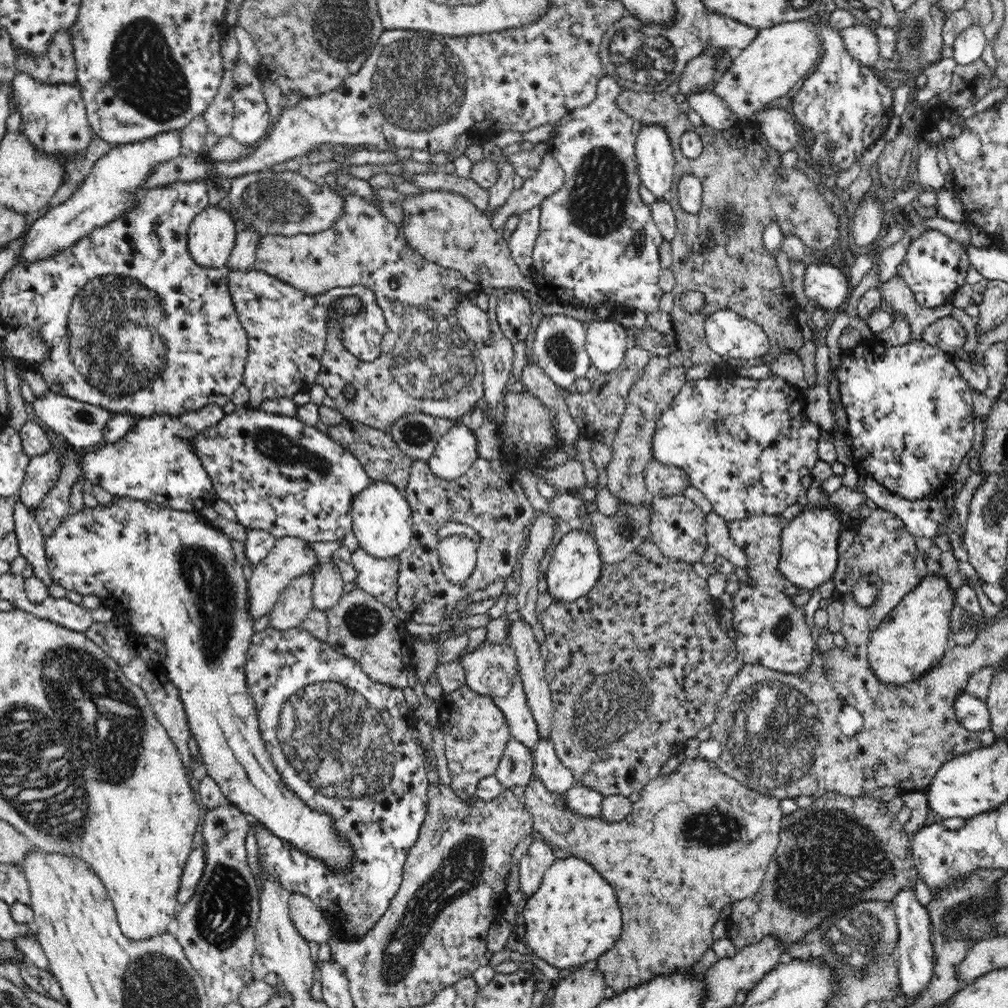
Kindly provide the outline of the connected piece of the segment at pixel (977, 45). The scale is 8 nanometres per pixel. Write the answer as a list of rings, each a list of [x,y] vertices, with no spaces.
[[[972,25],[956,37],[952,46],[952,58],[956,64],[970,64],[980,59],[986,48],[986,37],[982,29],[981,26]]]

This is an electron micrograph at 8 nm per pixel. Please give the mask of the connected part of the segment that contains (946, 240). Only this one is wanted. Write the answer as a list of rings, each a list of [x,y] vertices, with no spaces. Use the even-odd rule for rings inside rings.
[[[927,230],[923,232],[920,238],[913,240],[909,244],[905,256],[904,262],[898,267],[898,275],[900,275],[904,279],[904,282],[912,289],[914,299],[916,299],[918,304],[929,309],[936,309],[950,302],[954,291],[967,284],[966,278],[969,269],[972,268],[966,256],[964,246],[939,230]]]

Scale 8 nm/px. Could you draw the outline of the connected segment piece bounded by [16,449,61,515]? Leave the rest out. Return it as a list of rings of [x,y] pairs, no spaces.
[[[52,449],[46,454],[31,457],[16,499],[20,499],[24,507],[30,509],[34,515],[42,499],[50,492],[60,475],[60,466]]]

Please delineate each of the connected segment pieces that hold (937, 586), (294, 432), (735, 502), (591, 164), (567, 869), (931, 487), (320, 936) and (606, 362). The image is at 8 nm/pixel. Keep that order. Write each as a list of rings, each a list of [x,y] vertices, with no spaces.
[[[930,574],[914,590],[911,590],[889,616],[881,622],[870,635],[867,642],[867,659],[870,668],[874,671],[876,678],[882,683],[892,687],[918,680],[929,670],[938,666],[944,658],[946,651],[952,645],[949,638],[951,631],[951,612],[954,606],[954,591],[948,587],[944,577],[934,577]]]
[[[236,409],[202,430],[189,444],[206,469],[217,498],[233,508],[237,522],[250,530],[264,530],[277,539],[298,537],[310,542],[342,539],[351,530],[353,498],[372,482],[352,449],[290,415]]]
[[[772,375],[763,379],[746,377],[732,378],[728,376],[719,379],[705,379],[686,381],[672,400],[670,407],[658,418],[655,431],[652,436],[652,459],[666,466],[676,466],[686,471],[690,484],[695,486],[712,503],[713,510],[722,518],[729,521],[743,521],[744,519],[758,515],[779,515],[798,500],[803,491],[800,483],[803,476],[810,475],[814,465],[819,461],[818,439],[822,430],[812,421],[802,421],[804,416],[803,402],[799,391],[795,390],[778,375]]]
[[[602,77],[597,84],[597,95],[595,99],[588,106],[582,106],[565,114],[561,118],[557,133],[547,142],[553,157],[564,169],[565,181],[557,193],[545,198],[539,206],[541,219],[539,222],[538,236],[536,236],[536,242],[534,242],[534,248],[531,254],[533,267],[530,271],[530,279],[535,284],[537,292],[540,295],[550,294],[550,296],[554,296],[554,300],[558,300],[558,302],[562,302],[562,304],[572,304],[572,306],[578,306],[578,308],[591,308],[592,310],[596,310],[596,308],[600,308],[600,306],[604,306],[604,304],[612,304],[616,309],[613,315],[642,311],[648,316],[649,314],[659,311],[660,300],[664,294],[659,288],[658,280],[664,269],[660,263],[659,250],[665,240],[655,225],[653,216],[651,215],[651,208],[648,204],[644,203],[642,199],[640,199],[640,195],[638,195],[638,186],[640,186],[641,182],[635,159],[635,142],[643,124],[637,118],[626,114],[617,105],[617,96],[624,89],[626,88],[620,85],[614,77]]]
[[[556,859],[546,870],[536,894],[527,897],[523,915],[525,938],[533,954],[565,972],[591,965],[616,944],[622,932],[620,903],[612,886],[584,859]]]
[[[922,340],[896,347],[877,341],[862,342],[843,352],[836,379],[848,419],[853,462],[861,473],[908,500],[937,493],[950,481],[973,447],[976,416],[968,381],[946,351]]]
[[[305,894],[289,896],[290,916],[296,930],[307,940],[327,943],[332,936],[332,926],[322,909],[318,908]]]
[[[613,318],[590,324],[585,347],[591,364],[604,374],[617,369],[628,350],[628,339],[625,328]]]

